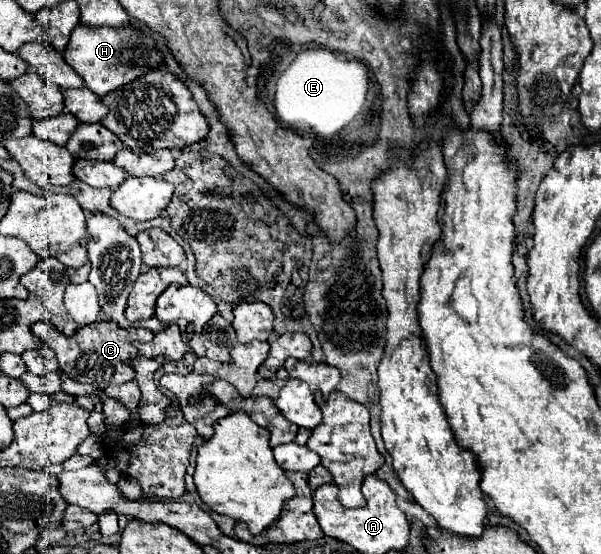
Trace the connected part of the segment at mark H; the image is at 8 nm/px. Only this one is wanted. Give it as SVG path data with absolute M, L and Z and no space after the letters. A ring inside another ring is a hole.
M78 24L64 50L64 60L82 76L84 86L100 98L150 70L162 68L162 52L156 48L154 32L134 24L126 28L82 28Z

